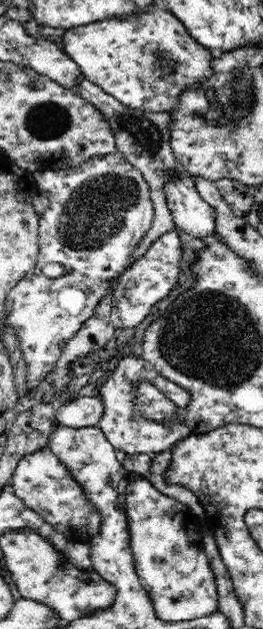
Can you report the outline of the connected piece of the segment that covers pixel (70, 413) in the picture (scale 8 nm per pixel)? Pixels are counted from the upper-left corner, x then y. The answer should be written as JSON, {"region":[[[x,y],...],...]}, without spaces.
{"region":[[[97,397],[73,398],[55,411],[59,425],[70,428],[87,428],[97,426],[104,409],[104,404]]]}

